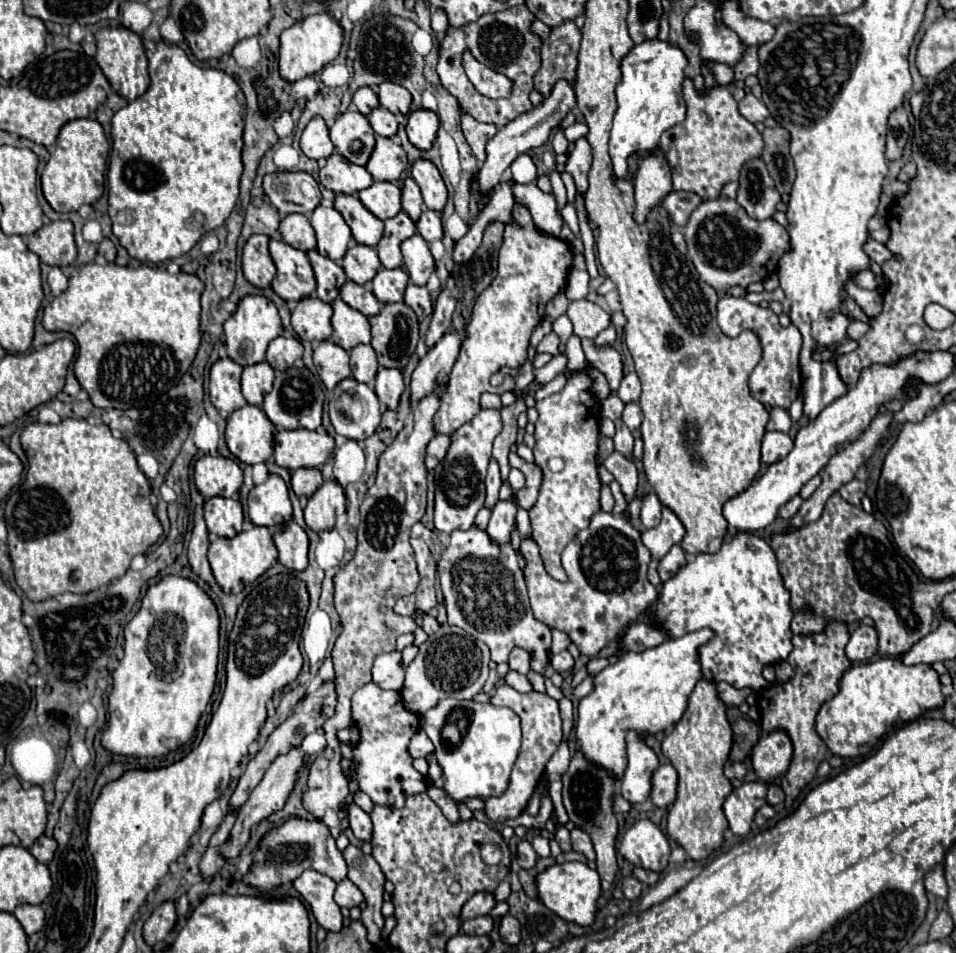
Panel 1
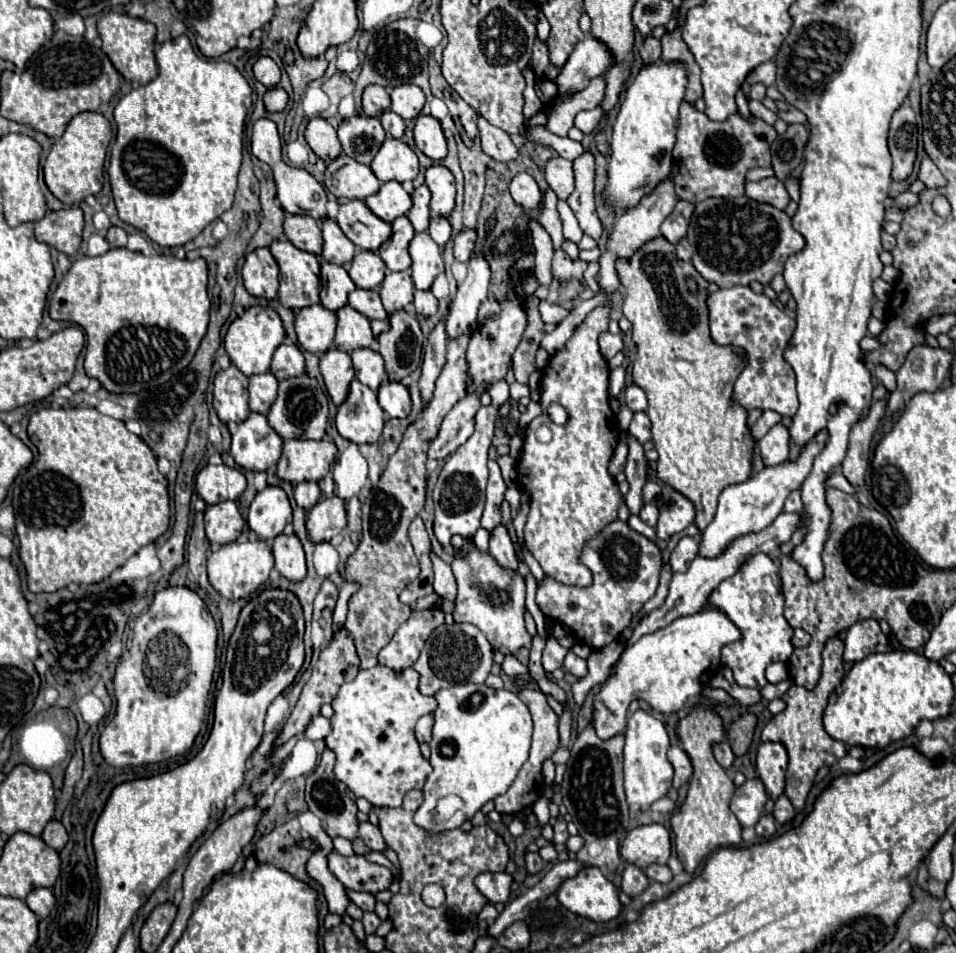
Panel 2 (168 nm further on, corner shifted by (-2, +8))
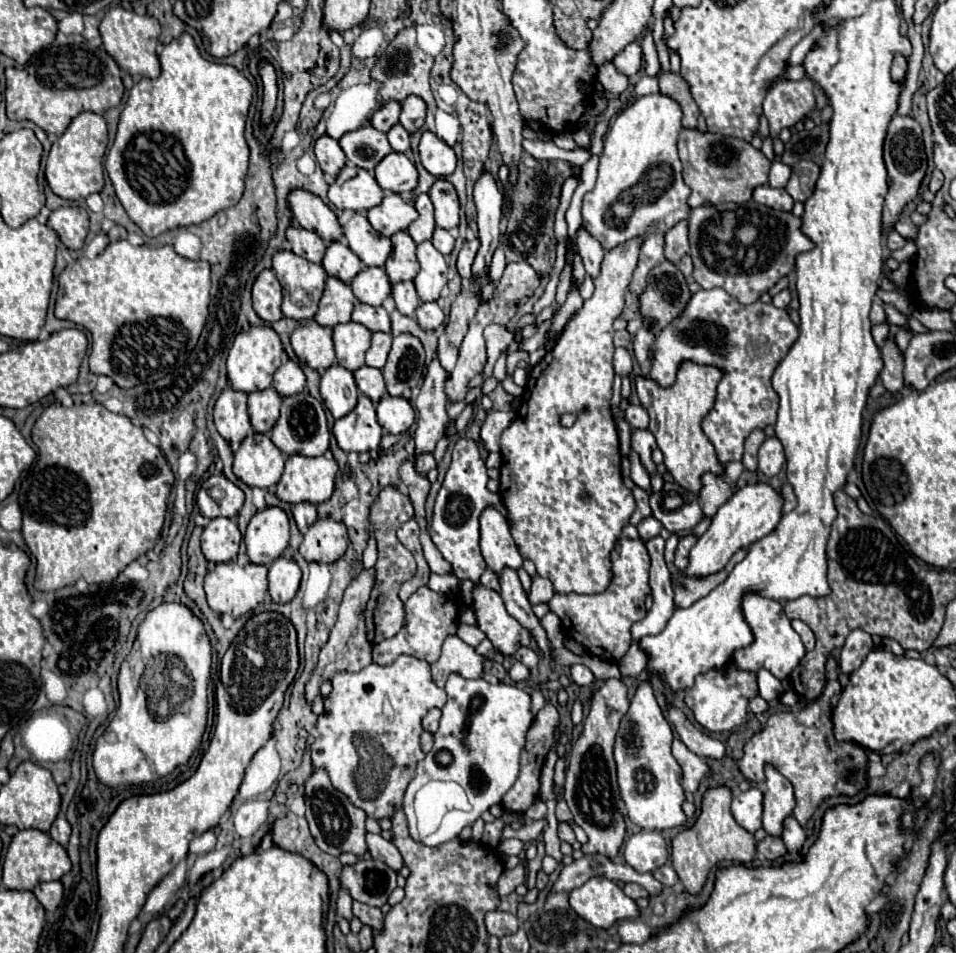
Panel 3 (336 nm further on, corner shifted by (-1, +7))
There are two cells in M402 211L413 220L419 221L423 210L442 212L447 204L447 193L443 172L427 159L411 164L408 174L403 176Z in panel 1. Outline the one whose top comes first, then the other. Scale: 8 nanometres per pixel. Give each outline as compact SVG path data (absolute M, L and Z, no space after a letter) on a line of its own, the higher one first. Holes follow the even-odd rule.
M419 159L411 164L409 176L417 182L423 197L424 207L434 212L442 212L447 204L447 193L443 172L427 159Z
M405 174L403 179L402 211L405 212L414 223L417 223L421 213L425 209L421 190L419 186L417 186L417 182L415 182L409 174Z

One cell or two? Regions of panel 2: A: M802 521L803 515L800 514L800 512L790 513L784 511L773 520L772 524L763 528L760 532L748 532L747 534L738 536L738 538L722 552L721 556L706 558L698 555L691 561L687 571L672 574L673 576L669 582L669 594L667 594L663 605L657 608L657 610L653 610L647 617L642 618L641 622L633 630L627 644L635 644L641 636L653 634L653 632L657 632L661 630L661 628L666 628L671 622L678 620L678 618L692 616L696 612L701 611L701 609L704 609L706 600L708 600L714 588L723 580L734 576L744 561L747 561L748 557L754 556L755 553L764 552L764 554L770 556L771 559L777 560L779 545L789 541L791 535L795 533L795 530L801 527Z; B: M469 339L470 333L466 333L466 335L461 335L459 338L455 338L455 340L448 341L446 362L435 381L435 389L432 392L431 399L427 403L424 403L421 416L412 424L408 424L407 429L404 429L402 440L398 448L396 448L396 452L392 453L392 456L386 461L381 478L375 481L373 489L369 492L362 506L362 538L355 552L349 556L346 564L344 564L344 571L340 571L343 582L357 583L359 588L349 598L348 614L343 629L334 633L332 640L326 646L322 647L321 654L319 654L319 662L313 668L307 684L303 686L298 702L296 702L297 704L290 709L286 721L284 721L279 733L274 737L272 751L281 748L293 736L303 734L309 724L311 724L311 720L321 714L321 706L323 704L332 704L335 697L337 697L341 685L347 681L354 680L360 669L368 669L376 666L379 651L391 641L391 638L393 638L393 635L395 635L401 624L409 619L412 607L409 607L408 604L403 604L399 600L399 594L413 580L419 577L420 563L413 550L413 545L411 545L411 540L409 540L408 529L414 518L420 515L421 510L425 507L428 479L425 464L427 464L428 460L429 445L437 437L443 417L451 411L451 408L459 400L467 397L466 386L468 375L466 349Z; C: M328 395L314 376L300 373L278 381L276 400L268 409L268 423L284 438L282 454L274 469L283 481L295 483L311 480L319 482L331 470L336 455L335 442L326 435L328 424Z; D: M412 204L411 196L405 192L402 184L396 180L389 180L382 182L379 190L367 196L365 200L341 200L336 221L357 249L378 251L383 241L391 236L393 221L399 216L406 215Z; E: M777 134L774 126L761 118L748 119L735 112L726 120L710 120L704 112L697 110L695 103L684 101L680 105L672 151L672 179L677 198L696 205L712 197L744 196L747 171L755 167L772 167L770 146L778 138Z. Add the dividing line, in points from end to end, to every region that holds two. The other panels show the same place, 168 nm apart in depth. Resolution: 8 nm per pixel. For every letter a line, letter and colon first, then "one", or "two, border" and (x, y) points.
A: one
B: two, border (343, 628), (351, 639), (360, 668)
C: two, border (326, 436), (320, 439), (301, 437), (284, 439)
D: two, border (364, 200), (364, 203), (375, 214), (391, 223)
E: one

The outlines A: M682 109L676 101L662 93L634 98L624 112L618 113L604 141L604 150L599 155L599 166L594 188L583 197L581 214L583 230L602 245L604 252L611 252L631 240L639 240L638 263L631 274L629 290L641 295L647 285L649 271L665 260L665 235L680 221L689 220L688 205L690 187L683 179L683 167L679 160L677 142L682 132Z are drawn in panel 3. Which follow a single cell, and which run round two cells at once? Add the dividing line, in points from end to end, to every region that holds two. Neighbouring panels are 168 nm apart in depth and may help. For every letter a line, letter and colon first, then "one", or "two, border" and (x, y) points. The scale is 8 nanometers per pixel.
A: one

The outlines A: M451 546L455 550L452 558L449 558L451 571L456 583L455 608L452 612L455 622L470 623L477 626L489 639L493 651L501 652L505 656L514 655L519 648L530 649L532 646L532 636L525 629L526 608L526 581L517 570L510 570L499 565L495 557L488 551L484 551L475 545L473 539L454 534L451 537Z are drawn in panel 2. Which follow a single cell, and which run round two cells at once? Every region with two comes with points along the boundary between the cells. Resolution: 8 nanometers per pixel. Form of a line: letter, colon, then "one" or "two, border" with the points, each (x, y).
A: one

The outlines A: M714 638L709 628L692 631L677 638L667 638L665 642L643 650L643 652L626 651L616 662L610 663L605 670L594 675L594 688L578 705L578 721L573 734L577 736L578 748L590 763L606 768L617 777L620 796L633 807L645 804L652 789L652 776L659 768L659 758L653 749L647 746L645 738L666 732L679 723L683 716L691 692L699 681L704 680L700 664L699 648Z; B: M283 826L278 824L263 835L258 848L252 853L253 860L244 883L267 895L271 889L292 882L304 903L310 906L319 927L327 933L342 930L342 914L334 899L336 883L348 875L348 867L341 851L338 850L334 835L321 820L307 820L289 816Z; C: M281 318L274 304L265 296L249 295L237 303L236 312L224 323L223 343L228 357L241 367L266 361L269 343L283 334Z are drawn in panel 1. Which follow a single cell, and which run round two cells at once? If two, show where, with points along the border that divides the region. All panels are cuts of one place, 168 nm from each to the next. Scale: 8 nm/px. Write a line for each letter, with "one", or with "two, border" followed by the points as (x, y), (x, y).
A: two, border (644, 739), (637, 732), (633, 731), (625, 737), (625, 767), (619, 781)
B: two, border (294, 881), (305, 869), (311, 868), (328, 875), (336, 882)
C: one

